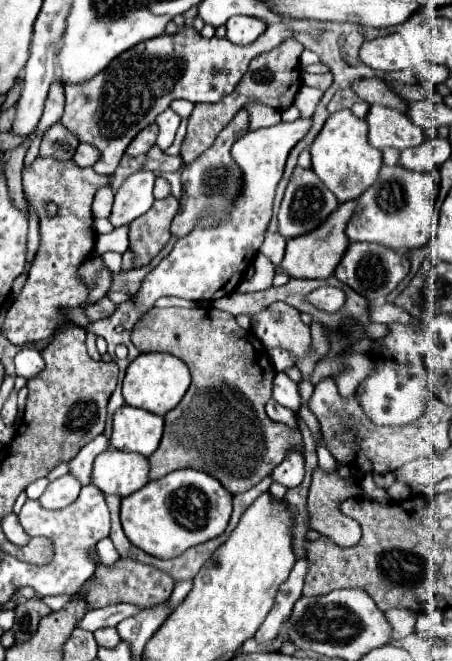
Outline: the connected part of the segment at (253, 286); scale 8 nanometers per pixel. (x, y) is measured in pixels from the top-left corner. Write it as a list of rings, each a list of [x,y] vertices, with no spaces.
[[[262,253],[256,257],[254,261],[256,273],[252,279],[246,279],[240,283],[240,287],[236,289],[238,293],[248,293],[248,291],[260,291],[260,289],[270,289],[272,287],[272,279],[276,275],[276,267],[270,259],[266,259]]]

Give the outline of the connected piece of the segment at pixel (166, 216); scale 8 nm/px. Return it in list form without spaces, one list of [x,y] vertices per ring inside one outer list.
[[[172,195],[154,201],[152,209],[140,215],[128,231],[130,249],[134,253],[134,265],[132,267],[144,267],[148,265],[168,243],[170,239],[170,223],[174,215],[178,213],[178,199]]]

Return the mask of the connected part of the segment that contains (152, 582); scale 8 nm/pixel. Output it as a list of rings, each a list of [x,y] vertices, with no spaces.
[[[94,547],[90,549],[90,557],[94,559],[96,569],[94,569],[94,575],[80,587],[78,595],[82,595],[88,603],[88,607],[92,607],[92,609],[94,607],[108,607],[108,605],[116,605],[116,603],[130,603],[130,605],[144,609],[144,607],[158,605],[172,595],[174,579],[152,565],[134,561],[134,559],[118,559],[112,567],[106,567],[100,561]]]

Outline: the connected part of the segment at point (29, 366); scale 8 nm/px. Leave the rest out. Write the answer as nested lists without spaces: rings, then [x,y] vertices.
[[[22,347],[16,355],[16,375],[22,375],[26,379],[38,375],[44,369],[42,351],[34,347]]]

